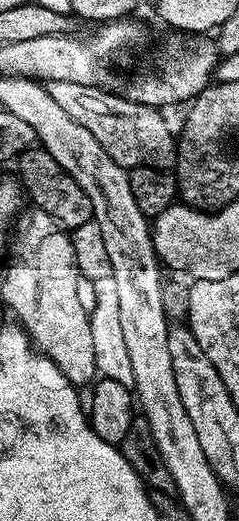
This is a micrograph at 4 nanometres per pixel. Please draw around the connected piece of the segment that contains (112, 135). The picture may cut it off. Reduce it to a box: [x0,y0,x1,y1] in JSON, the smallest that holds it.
[47,81,177,169]

